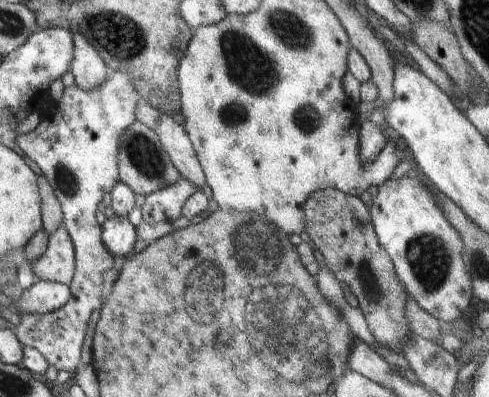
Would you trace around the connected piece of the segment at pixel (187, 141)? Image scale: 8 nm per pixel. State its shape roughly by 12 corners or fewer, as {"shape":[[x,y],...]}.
{"shape":[[163,114],[154,128],[183,177],[208,193],[187,129]]}

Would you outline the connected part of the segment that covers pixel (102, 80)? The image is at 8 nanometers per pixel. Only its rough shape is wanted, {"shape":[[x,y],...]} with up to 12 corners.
{"shape":[[76,34],[73,74],[86,90],[102,88],[114,72],[90,44]]}

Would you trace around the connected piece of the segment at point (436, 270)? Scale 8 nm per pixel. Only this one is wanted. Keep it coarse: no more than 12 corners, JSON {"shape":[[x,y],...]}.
{"shape":[[416,175],[369,207],[399,282],[456,324],[473,297],[460,234]]}

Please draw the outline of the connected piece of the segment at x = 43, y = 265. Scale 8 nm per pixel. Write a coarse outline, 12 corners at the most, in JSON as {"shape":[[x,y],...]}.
{"shape":[[63,227],[31,265],[37,281],[71,286],[75,240]]}

